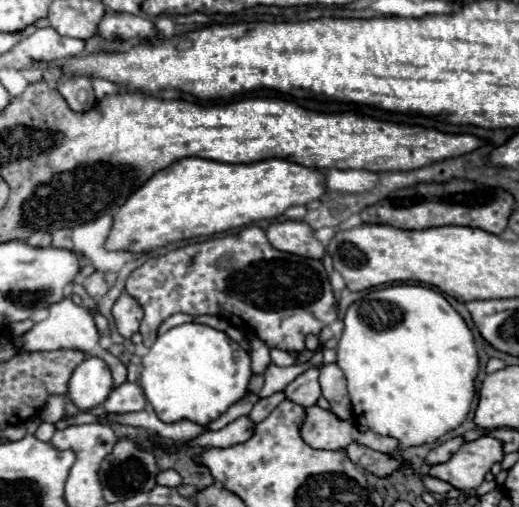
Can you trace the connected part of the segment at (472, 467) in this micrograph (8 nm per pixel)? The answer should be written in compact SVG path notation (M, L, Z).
M484 434L478 440L462 444L462 448L454 452L448 462L428 466L426 474L452 484L454 488L472 490L482 484L492 464L500 462L502 458L502 444L496 438Z

